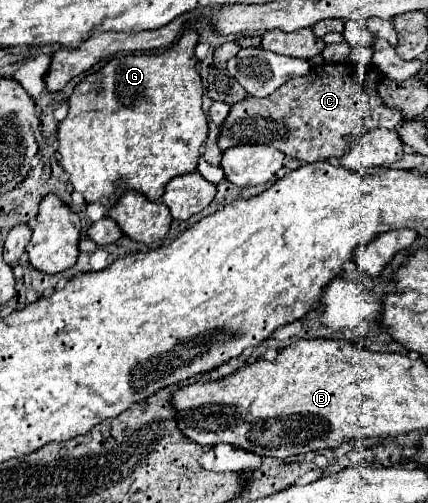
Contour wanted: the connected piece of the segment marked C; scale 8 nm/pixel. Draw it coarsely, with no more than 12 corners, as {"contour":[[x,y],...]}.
{"contour":[[319,63],[231,107],[225,151],[303,163],[349,153],[403,113],[373,65]]}

